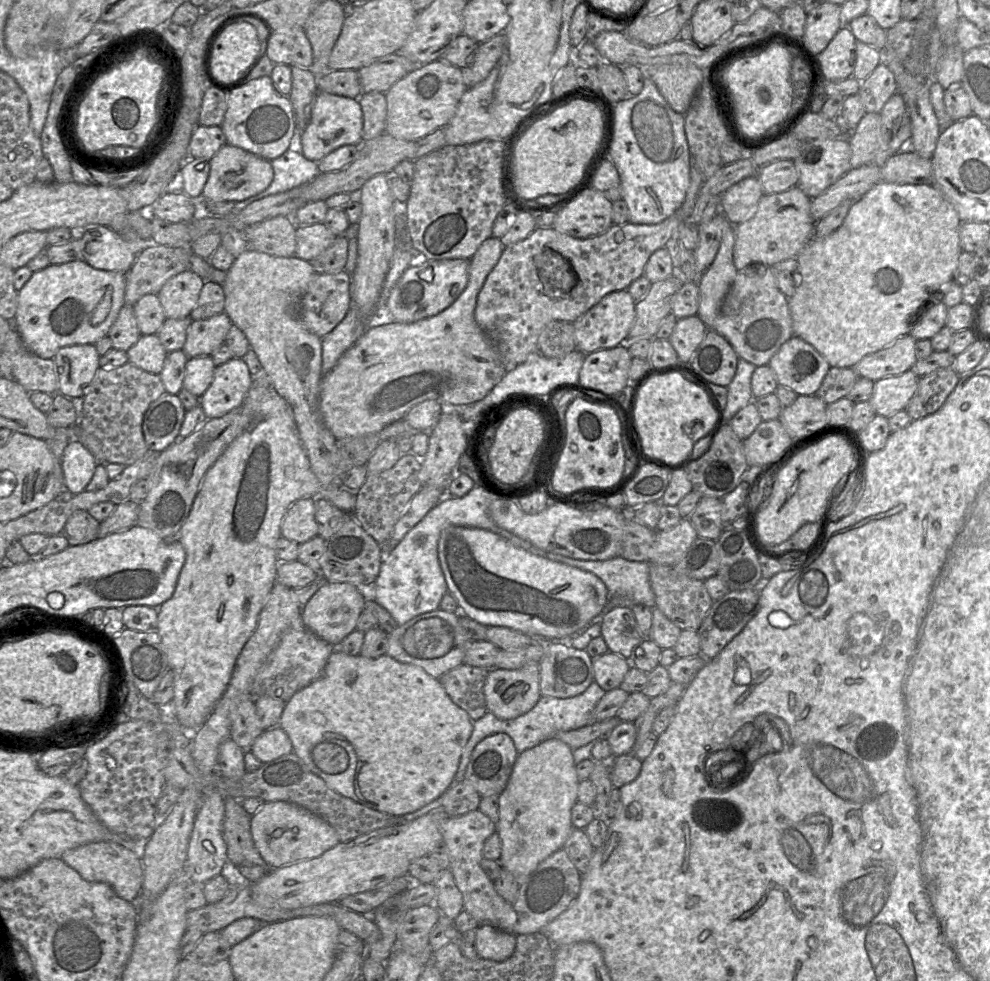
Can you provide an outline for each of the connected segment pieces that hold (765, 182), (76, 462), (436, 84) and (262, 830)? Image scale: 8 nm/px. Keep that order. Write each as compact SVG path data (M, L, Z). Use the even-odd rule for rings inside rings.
M776 160L757 171L764 194L784 192L798 186L798 171L793 160Z
M71 439L61 459L64 489L73 495L83 492L97 464L92 453L79 440Z
M443 60L417 66L385 93L387 102L385 133L401 140L419 141L435 130L444 128L455 115L467 89L461 68Z
M285 801L265 802L251 816L250 830L255 847L272 869L319 857L340 842L335 829L322 817Z

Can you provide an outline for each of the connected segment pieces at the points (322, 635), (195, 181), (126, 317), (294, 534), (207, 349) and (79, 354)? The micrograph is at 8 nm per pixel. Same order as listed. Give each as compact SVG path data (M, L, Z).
M324 581L302 608L302 622L317 637L332 646L338 647L340 642L356 629L358 618L364 609L368 594L369 591L362 591L350 583Z
M196 158L186 159L179 171L178 185L180 190L194 200L201 199L209 172L209 160Z
M124 305L108 332L113 349L127 351L140 336L134 305Z
M305 497L295 501L283 518L281 537L300 545L317 536L315 512L316 500L314 498Z
M225 312L206 319L192 320L182 350L188 358L211 356L225 344L231 325L231 320Z
M77 344L60 348L54 356L58 393L68 397L83 397L92 383L100 355L94 344Z

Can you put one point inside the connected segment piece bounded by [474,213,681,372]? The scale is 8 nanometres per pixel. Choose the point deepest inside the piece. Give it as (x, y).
(549, 276)

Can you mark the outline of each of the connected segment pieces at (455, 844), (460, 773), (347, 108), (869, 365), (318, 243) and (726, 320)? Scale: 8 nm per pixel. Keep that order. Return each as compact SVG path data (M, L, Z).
M479 809L458 817L445 817L441 822L443 847L449 856L449 869L463 896L463 910L468 912L479 925L489 925L512 933L517 923L517 913L513 905L496 892L494 882L481 867L484 844L496 832L497 825Z
M593 681L583 693L574 697L556 698L542 695L537 704L530 711L511 720L501 720L487 711L482 718L473 721L472 735L462 751L457 772L449 788L456 786L465 779L466 769L472 753L478 743L486 737L497 733L506 733L513 740L518 754L521 754L544 741L556 738L556 734L559 732L576 730L583 726L596 723L593 722L593 711L599 700L601 700L605 694L606 691Z
M318 91L311 118L306 128L298 133L298 148L309 160L319 162L323 157L343 145L360 145L363 113L358 99Z
M907 334L883 349L868 354L853 368L859 377L875 382L912 369L917 361L916 339Z
M323 222L297 225L295 255L311 261L328 248L336 237Z
M752 264L743 270L739 270L712 328L708 330L715 330L724 336L739 358L743 358L756 367L768 365L779 348L794 335L788 298L779 290L772 267L764 264Z

